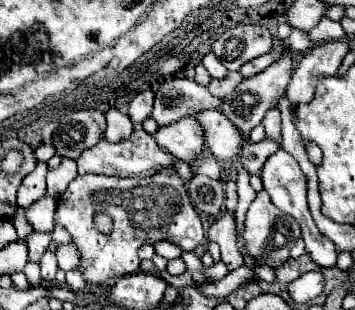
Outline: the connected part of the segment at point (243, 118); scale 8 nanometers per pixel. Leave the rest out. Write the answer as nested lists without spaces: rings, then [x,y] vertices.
[[[285,47],[285,53],[279,61],[271,63],[271,67],[267,67],[265,71],[261,71],[259,75],[253,75],[249,79],[243,79],[235,91],[223,101],[221,105],[221,113],[227,115],[231,121],[237,123],[237,127],[243,131],[243,137],[249,137],[249,131],[263,121],[265,113],[271,109],[271,107],[277,107],[279,99],[285,95],[285,89],[291,81],[291,73],[293,73],[293,57],[291,57],[291,51]]]

